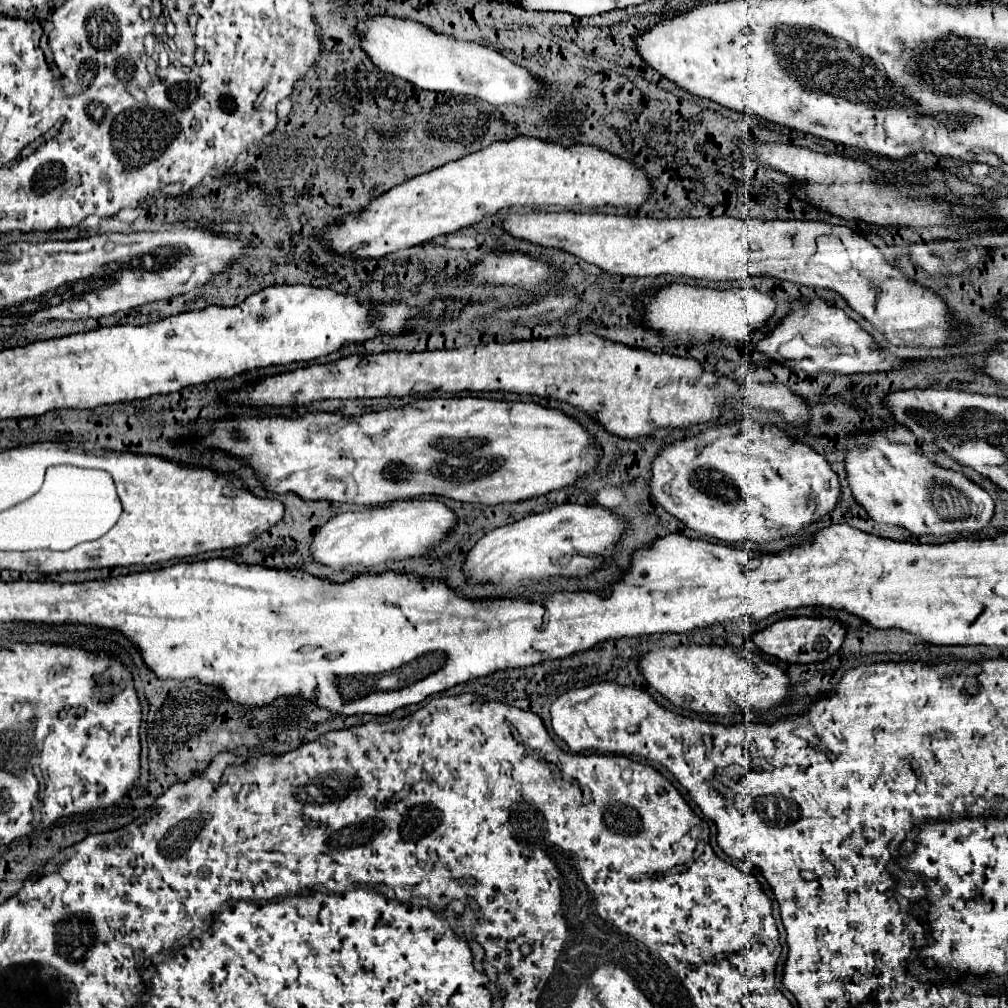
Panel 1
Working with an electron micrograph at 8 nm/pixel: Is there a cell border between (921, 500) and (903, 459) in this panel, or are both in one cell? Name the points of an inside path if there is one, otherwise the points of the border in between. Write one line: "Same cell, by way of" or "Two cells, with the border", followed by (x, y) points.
Same cell, by way of (914, 497), (909, 477)

